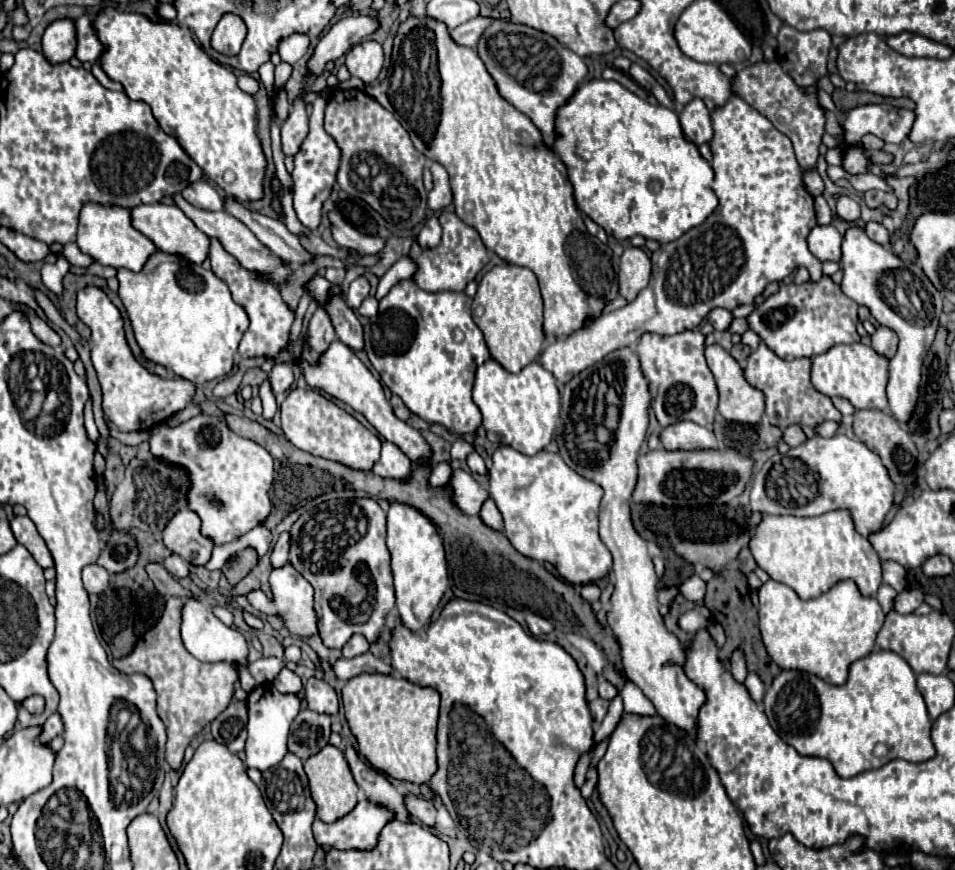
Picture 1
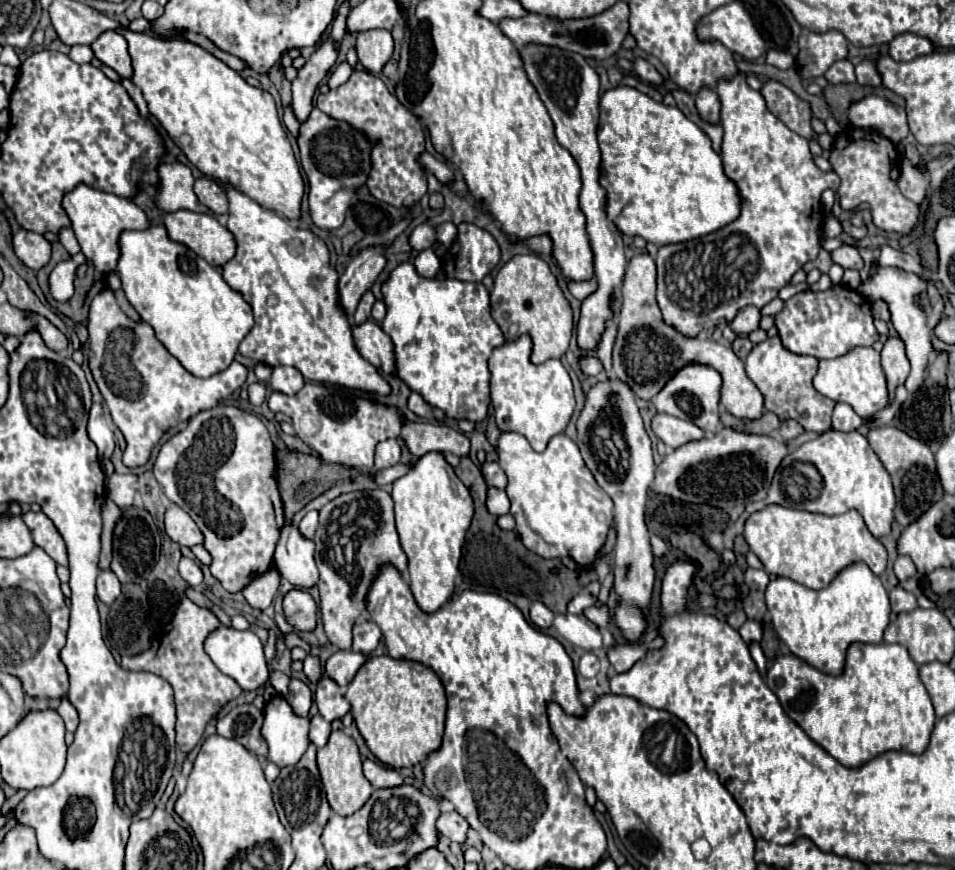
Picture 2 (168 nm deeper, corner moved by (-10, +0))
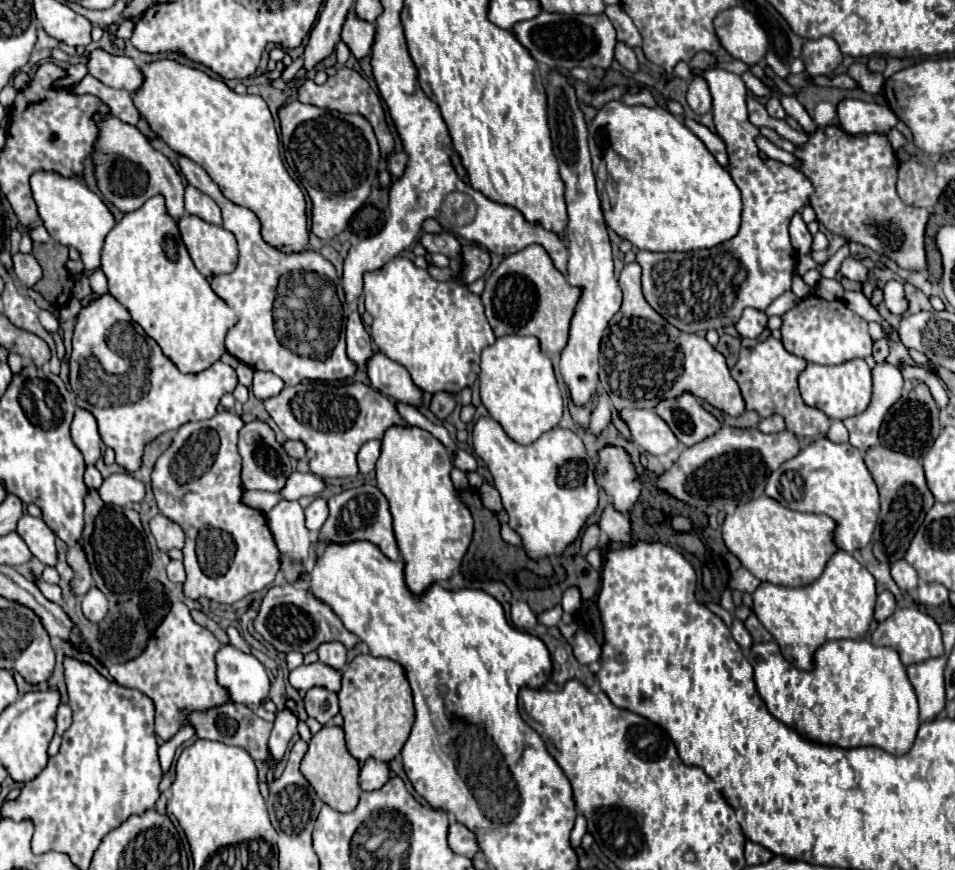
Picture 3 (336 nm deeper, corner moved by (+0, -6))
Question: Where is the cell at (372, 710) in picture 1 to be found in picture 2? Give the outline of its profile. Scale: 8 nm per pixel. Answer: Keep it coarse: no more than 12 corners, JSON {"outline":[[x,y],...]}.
{"outline":[[370,657],[354,723],[388,767],[442,743],[446,693],[418,661]]}

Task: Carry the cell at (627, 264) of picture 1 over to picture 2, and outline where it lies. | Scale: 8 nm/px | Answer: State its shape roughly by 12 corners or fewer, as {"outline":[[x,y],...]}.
{"outline":[[634,255],[612,367],[648,401],[690,363],[722,375],[720,403],[758,419],[764,399],[730,345],[662,321],[656,265]]}

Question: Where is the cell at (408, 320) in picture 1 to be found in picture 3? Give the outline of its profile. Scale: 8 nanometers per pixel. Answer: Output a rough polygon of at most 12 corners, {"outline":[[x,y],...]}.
{"outline":[[396,257],[364,275],[372,339],[426,393],[496,341],[478,295]]}

